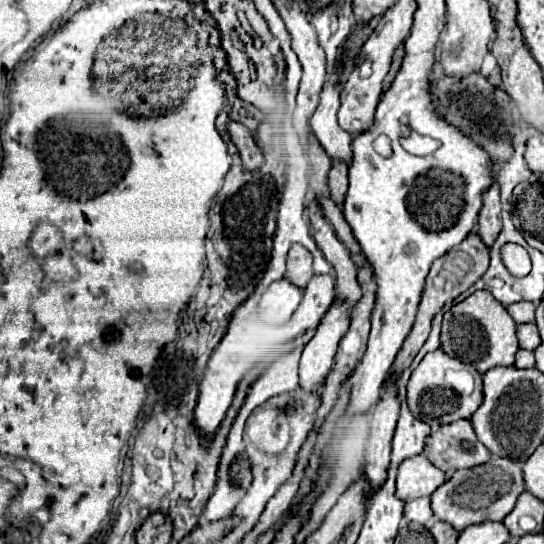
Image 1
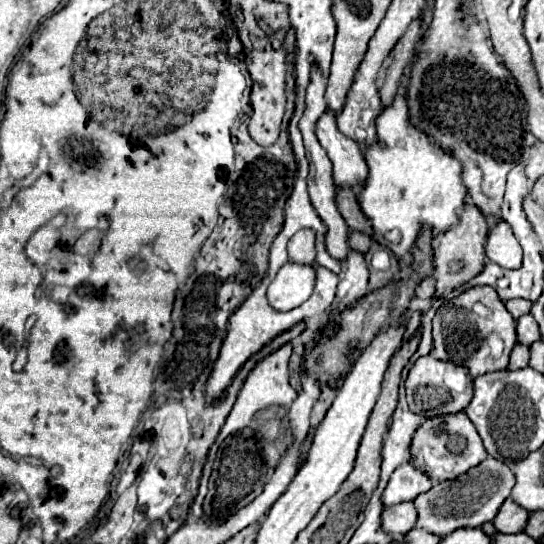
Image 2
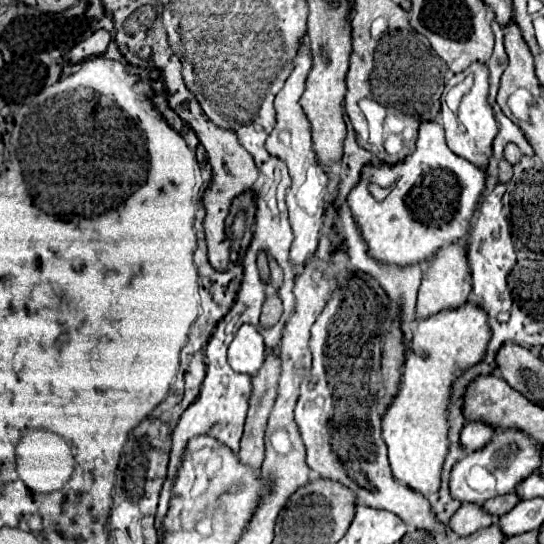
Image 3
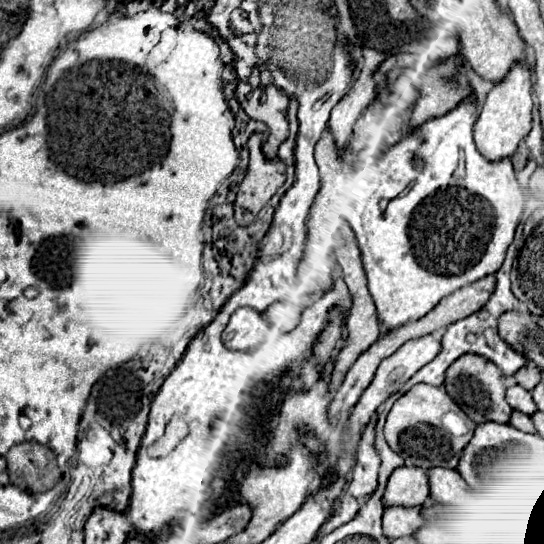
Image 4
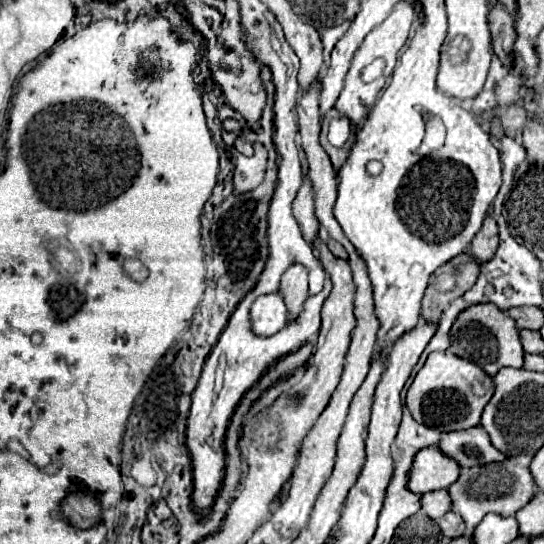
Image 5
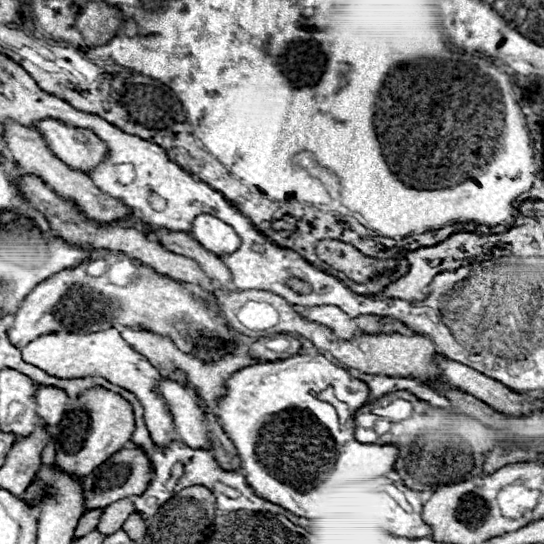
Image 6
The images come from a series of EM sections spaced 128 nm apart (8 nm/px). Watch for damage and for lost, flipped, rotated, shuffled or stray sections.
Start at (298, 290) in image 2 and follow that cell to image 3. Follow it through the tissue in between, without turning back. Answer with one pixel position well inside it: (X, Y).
(246, 355)

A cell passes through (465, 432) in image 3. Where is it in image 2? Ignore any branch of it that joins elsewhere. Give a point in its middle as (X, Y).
(405, 483)

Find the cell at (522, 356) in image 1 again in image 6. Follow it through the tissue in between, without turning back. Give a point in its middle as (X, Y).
(88, 521)

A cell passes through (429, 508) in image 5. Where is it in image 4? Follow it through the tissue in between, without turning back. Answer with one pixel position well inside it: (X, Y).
(402, 521)

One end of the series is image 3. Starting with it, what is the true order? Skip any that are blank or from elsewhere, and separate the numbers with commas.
3, 6, 4, 5, 1, 2

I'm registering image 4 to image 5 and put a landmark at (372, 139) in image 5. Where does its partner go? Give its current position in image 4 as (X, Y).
(402, 158)

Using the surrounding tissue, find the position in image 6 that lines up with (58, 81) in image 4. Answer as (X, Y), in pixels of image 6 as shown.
(482, 74)

